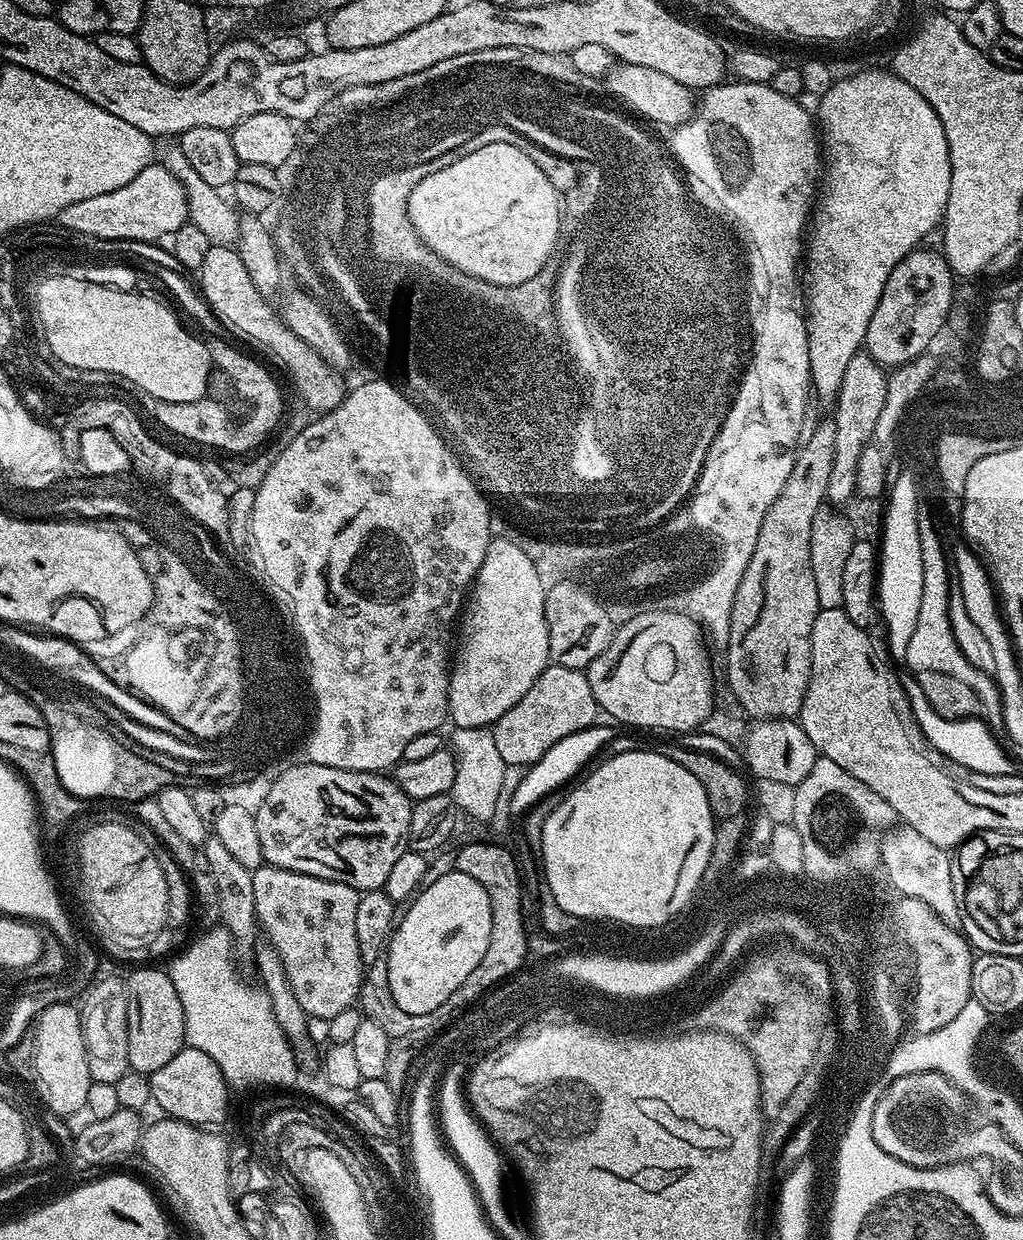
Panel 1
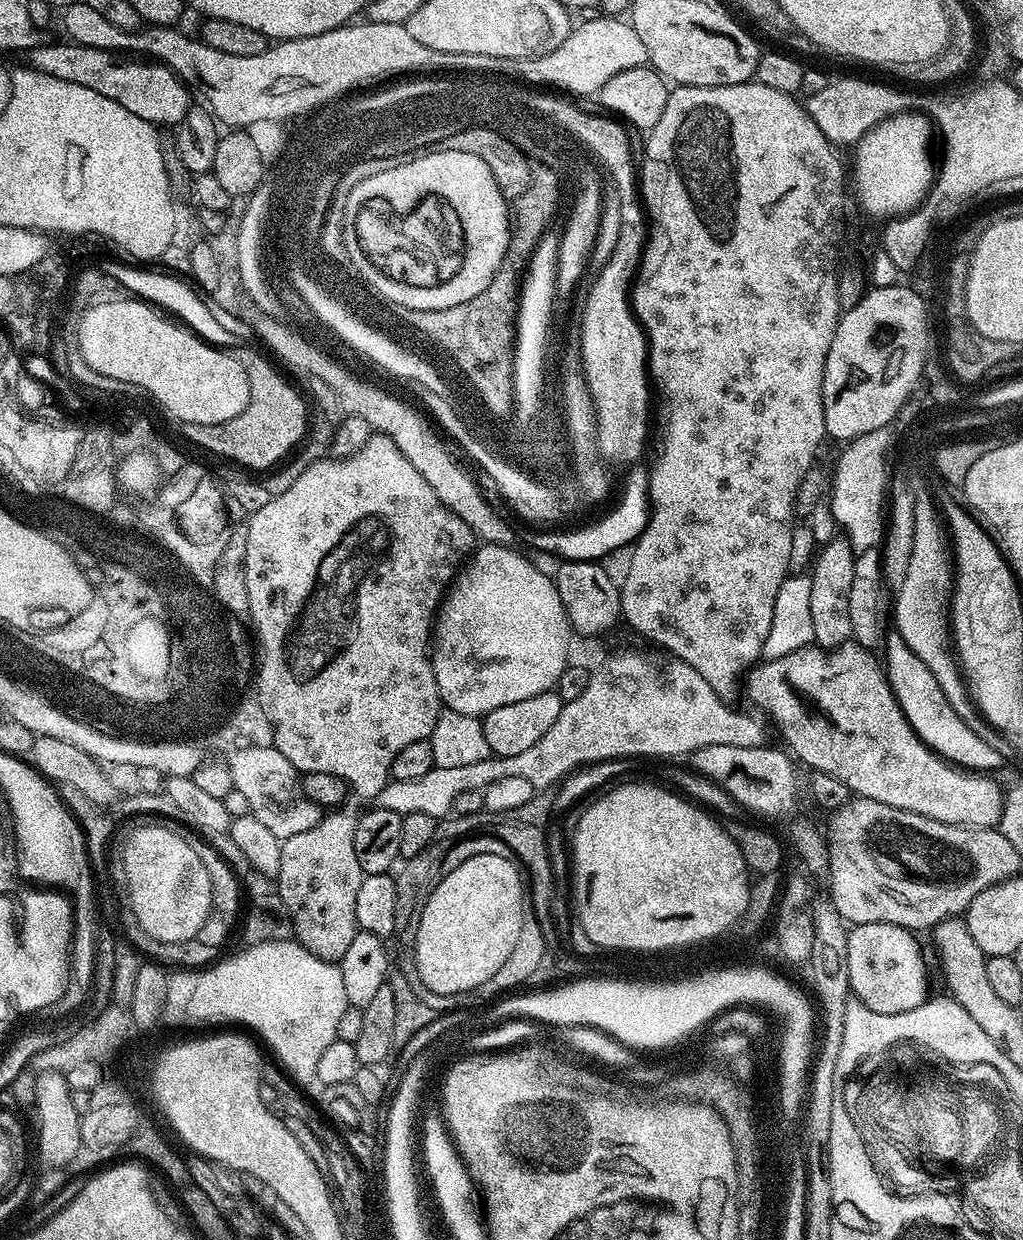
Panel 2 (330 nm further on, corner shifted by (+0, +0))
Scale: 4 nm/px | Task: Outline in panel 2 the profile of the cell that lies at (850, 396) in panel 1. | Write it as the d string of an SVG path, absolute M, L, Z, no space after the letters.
M834 538L825 543L813 570L810 570L810 618L813 619L814 642L817 647L825 650L839 648L847 643L853 632L850 623L850 587L854 580L854 566L856 565L856 552L847 539Z

